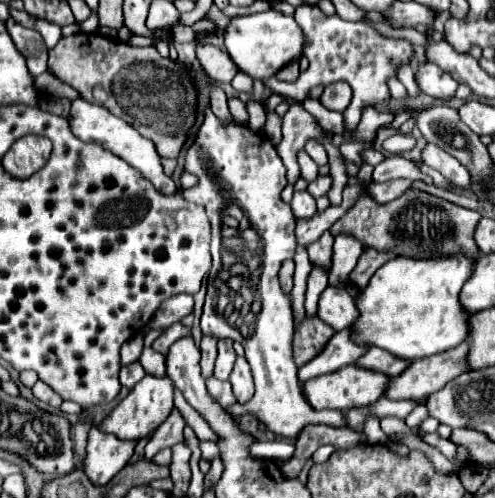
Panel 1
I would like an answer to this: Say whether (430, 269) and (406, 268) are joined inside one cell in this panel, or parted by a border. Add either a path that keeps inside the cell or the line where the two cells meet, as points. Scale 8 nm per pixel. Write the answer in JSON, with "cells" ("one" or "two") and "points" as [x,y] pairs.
{"cells":"one","points":[[418,267]]}

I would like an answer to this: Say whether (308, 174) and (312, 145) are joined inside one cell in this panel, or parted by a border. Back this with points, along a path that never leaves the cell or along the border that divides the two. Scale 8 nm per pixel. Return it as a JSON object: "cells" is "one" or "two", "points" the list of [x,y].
{"cells":"two","points":[[304,149],[305,152],[309,154],[309,156],[311,156],[311,158],[313,158],[313,160],[320,167]]}

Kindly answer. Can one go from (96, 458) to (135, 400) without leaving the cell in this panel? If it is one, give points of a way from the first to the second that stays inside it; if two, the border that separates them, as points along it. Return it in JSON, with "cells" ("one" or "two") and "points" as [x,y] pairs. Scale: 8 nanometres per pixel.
{"cells":"two","points":[[100,424],[101,430],[103,432],[108,432],[110,433],[110,435],[118,436],[118,439],[137,439],[138,441]]}

